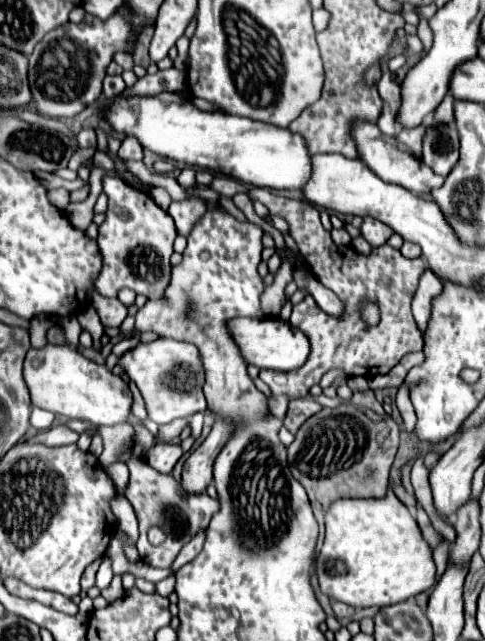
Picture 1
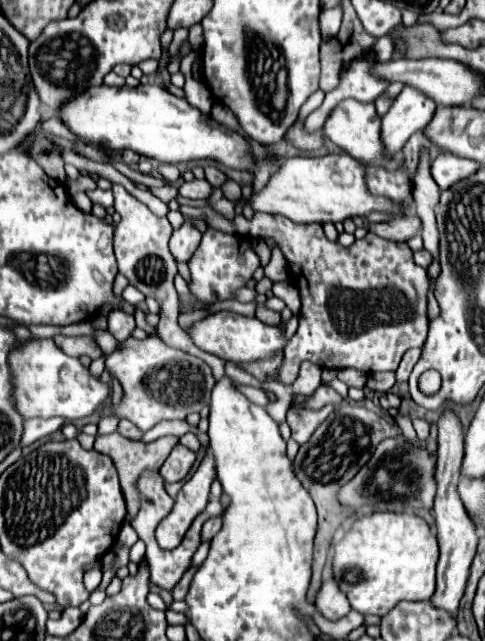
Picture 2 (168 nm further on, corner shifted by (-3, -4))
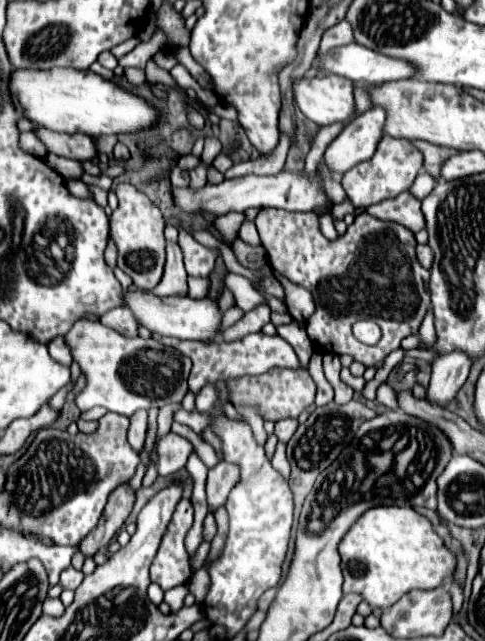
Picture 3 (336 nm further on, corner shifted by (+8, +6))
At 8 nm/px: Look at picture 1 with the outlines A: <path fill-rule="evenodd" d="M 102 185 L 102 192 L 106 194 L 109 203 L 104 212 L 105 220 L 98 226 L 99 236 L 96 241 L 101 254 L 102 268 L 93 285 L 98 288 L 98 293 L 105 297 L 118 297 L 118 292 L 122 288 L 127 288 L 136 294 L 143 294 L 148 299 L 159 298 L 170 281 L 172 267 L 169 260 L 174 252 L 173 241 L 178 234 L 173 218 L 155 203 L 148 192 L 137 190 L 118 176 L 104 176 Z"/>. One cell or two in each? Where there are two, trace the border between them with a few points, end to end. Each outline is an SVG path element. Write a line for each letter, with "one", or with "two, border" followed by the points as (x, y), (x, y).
A: one

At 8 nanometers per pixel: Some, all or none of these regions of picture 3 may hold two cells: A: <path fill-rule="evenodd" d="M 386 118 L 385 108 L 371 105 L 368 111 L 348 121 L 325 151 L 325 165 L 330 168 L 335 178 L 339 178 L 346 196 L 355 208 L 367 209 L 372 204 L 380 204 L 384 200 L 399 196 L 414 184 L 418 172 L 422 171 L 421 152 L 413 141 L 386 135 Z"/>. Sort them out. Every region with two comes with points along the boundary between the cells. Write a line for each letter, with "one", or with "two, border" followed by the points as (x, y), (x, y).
A: two, border (385, 135), (380, 139), (370, 157), (353, 165), (339, 178)

